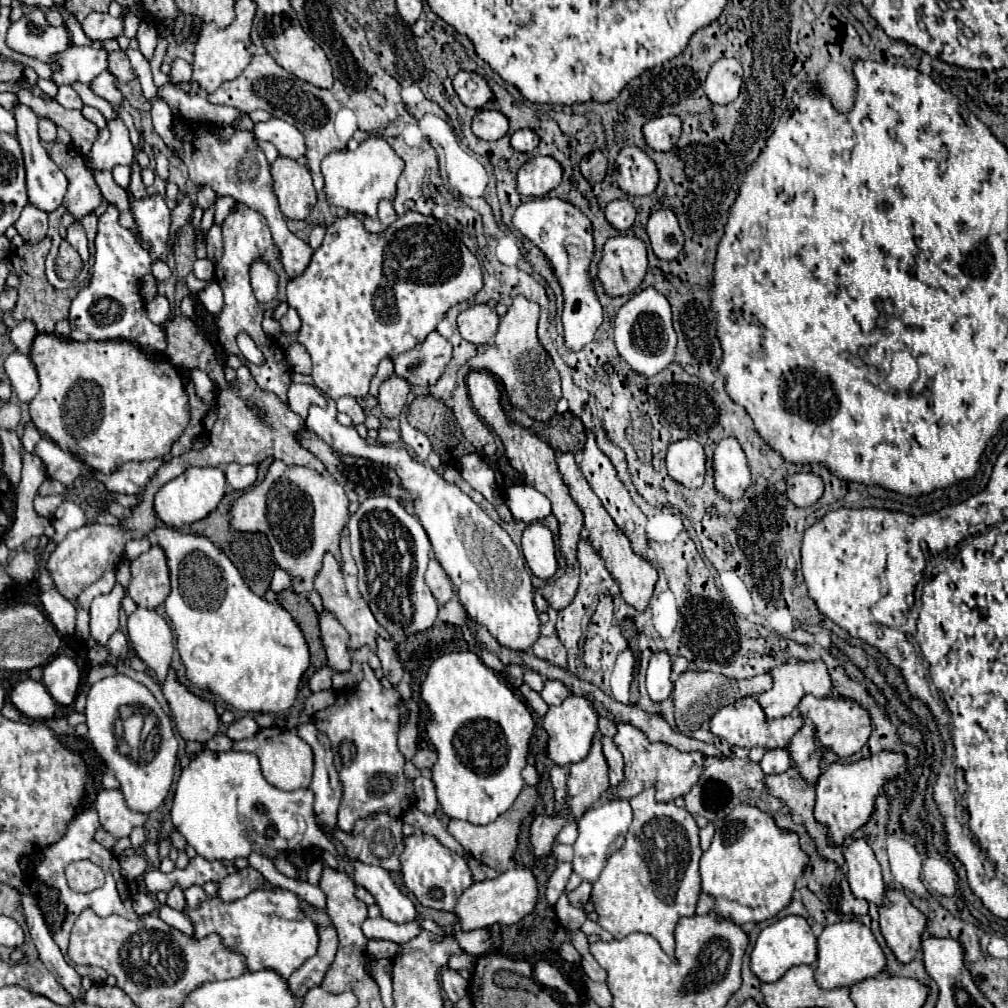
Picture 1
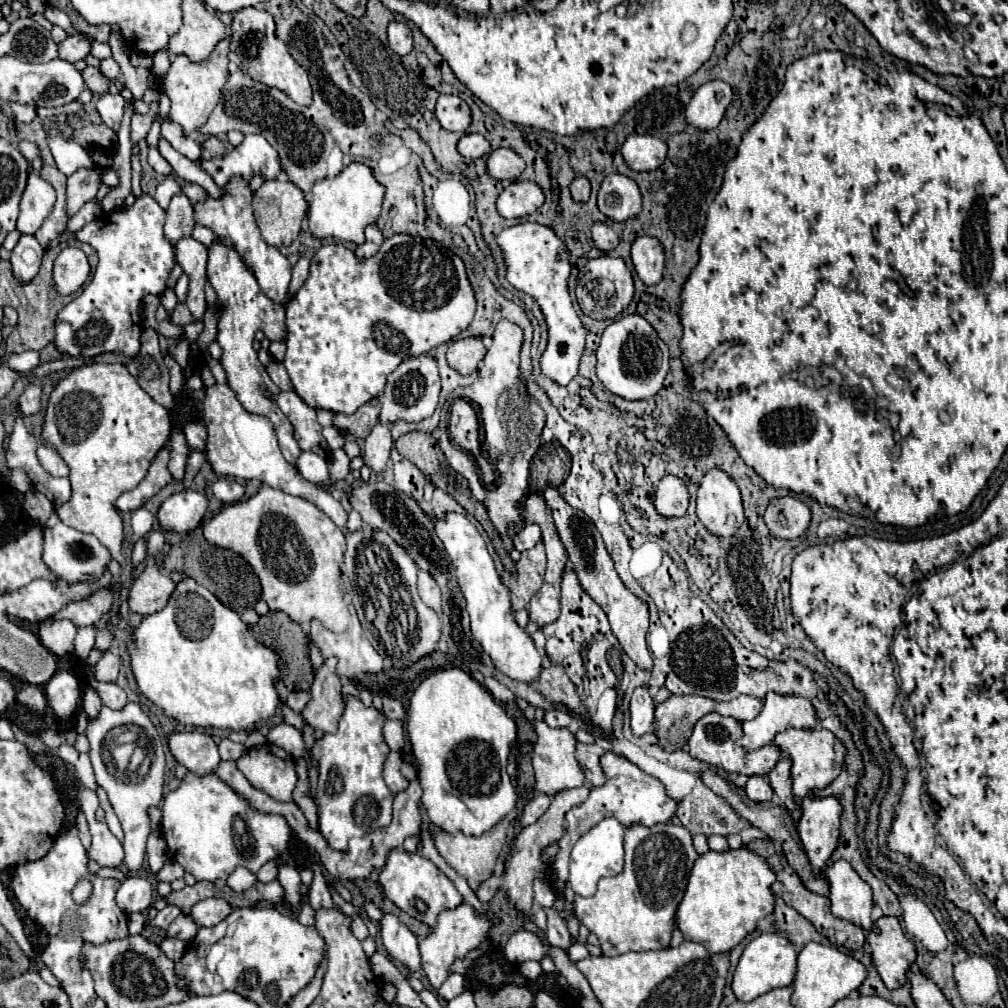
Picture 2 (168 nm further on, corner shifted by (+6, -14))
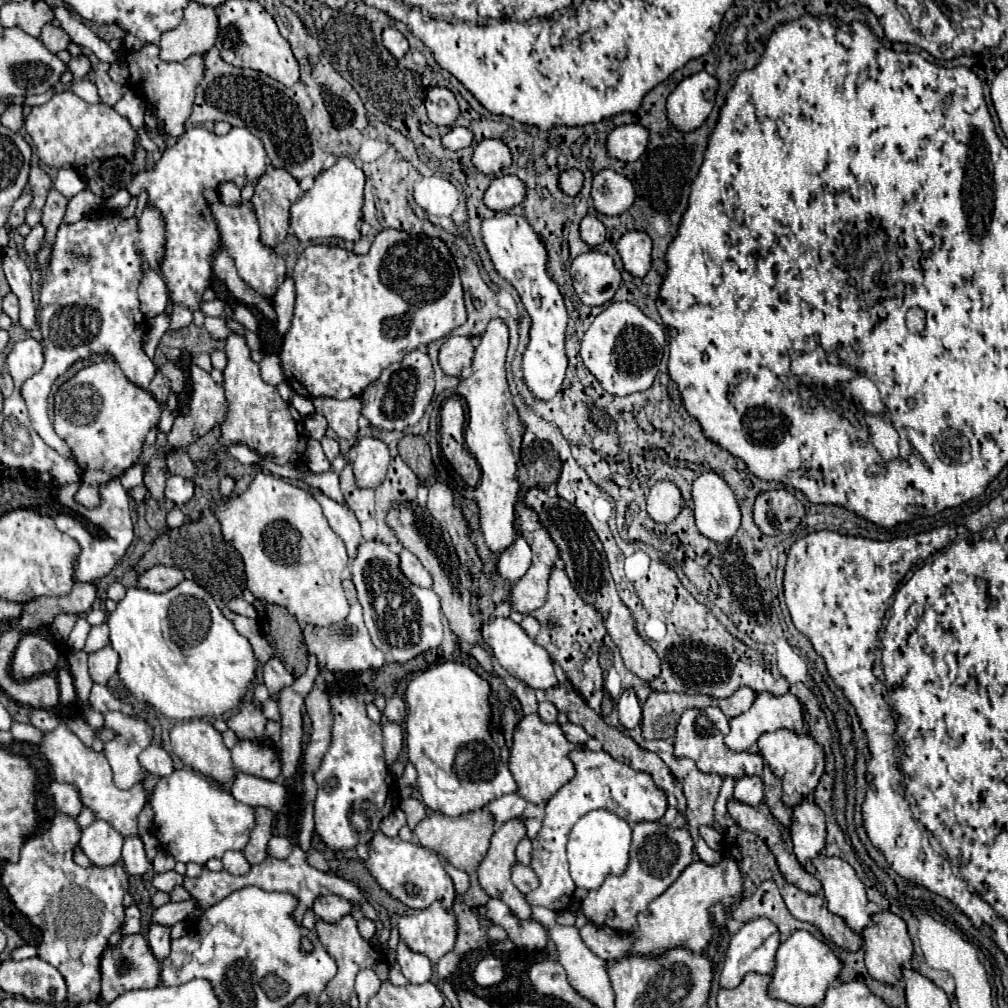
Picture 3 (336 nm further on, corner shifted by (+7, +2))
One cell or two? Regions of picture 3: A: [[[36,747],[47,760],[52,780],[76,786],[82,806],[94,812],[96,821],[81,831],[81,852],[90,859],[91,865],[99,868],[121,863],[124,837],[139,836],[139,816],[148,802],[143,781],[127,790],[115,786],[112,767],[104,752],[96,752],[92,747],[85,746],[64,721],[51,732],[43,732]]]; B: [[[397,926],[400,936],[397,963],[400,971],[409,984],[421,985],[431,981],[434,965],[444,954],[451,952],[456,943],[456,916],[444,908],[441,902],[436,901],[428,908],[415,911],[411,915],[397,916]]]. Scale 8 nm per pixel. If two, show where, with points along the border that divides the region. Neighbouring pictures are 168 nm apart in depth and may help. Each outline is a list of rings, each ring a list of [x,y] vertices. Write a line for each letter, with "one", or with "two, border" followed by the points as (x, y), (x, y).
A: two, border (96, 819), (107, 821), (123, 837)
B: two, border (400, 939), (413, 951), (425, 955), (433, 965)

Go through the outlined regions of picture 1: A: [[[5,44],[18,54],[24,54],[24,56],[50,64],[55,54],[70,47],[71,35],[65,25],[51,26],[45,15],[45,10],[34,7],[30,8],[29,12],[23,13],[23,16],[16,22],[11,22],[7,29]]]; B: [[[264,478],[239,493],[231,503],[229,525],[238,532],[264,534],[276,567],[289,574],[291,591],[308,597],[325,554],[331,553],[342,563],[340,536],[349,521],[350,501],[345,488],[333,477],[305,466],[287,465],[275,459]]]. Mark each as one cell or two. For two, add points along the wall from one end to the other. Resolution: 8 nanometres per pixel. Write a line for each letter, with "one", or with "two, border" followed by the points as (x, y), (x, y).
A: one
B: one

